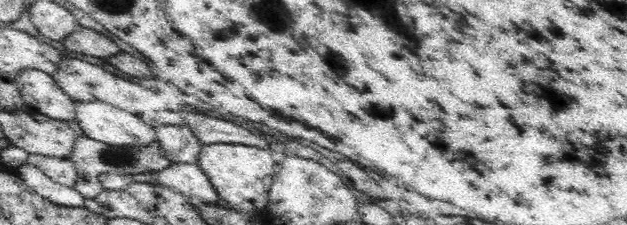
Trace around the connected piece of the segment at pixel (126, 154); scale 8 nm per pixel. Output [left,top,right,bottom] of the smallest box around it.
[67,135,171,198]

